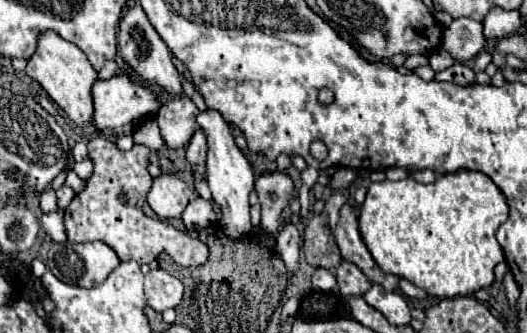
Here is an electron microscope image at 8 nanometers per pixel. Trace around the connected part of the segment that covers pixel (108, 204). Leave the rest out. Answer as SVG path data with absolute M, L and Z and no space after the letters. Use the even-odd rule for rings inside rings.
M94 137L88 141L88 155L94 161L94 173L86 181L86 189L78 193L64 211L68 241L104 241L116 251L120 261L134 259L138 263L150 263L162 251L166 251L180 267L198 267L208 261L208 247L200 239L192 239L184 231L178 231L160 219L150 219L142 211L146 193L152 187L152 175L146 169L150 151L144 145L120 151L112 141Z

